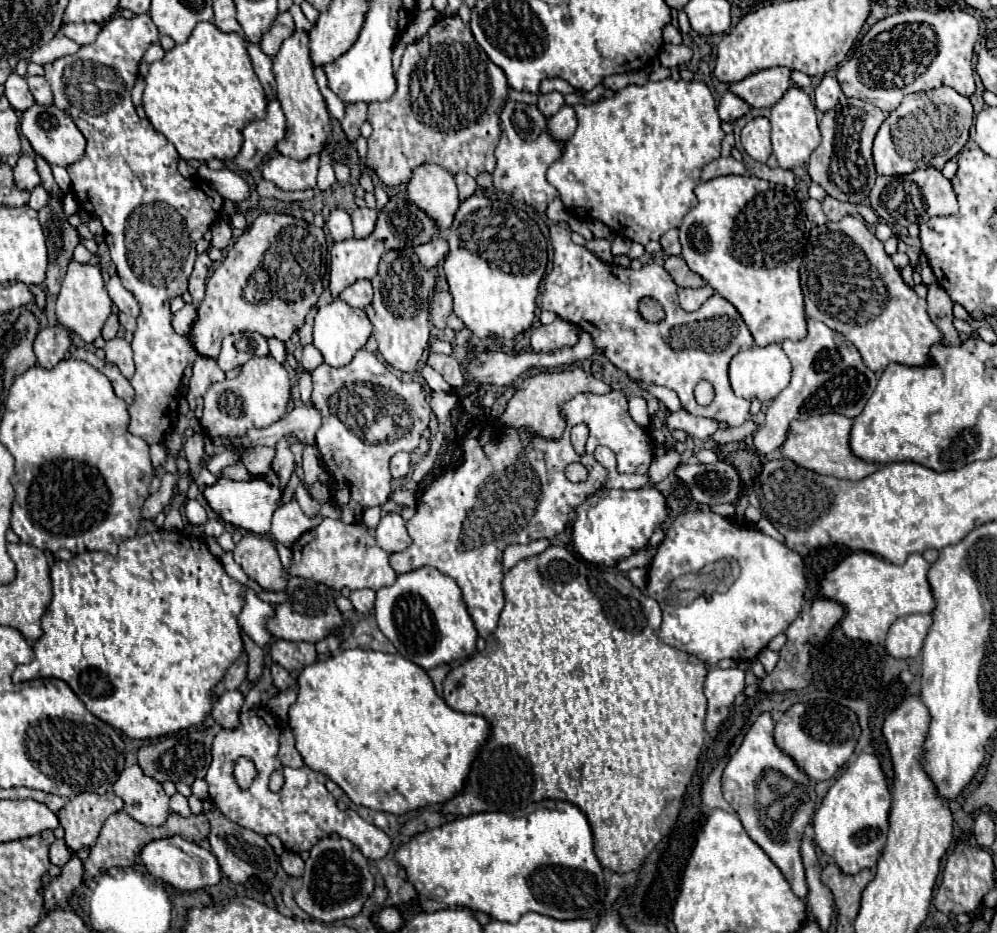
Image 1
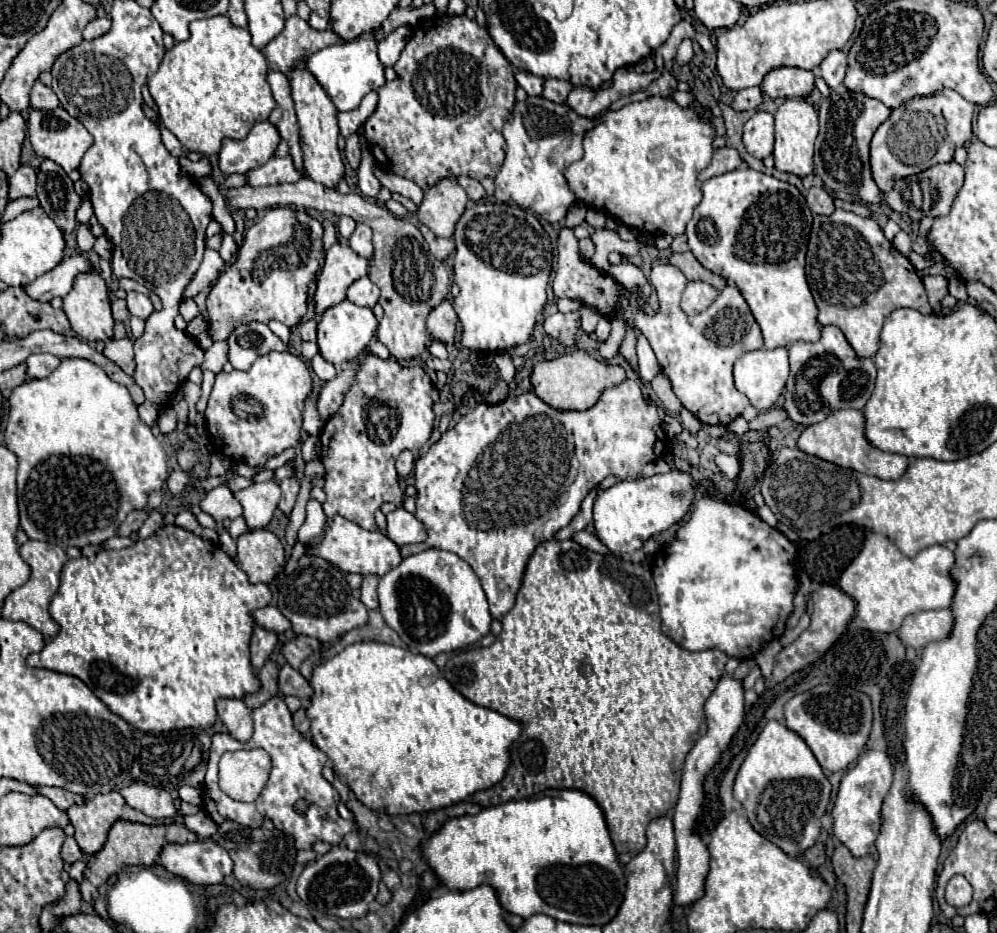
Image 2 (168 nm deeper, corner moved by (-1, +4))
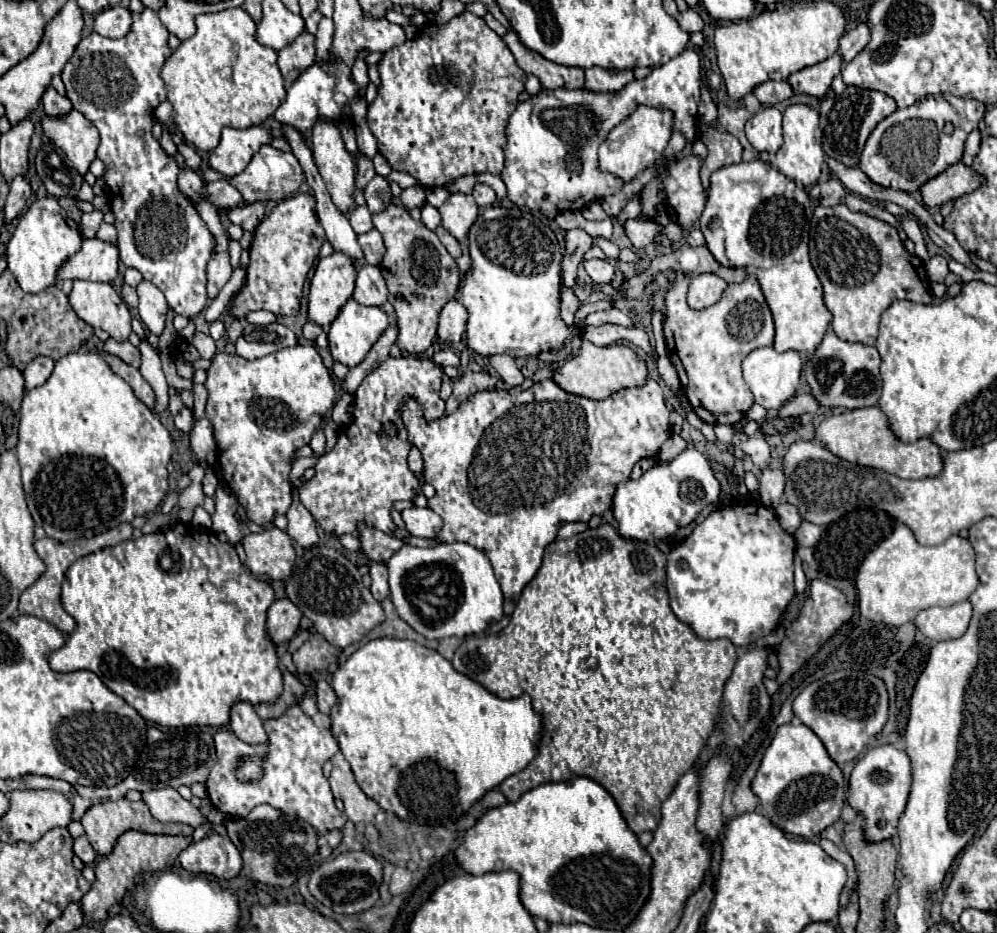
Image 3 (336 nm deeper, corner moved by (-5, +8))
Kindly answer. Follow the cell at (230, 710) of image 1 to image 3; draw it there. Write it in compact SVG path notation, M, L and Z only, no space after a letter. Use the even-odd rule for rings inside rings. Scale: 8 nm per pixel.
M235 703L231 709L231 723L229 729L245 743L249 745L257 745L257 743L265 743L267 735L263 729L263 721L259 719L259 715L255 713L251 703Z

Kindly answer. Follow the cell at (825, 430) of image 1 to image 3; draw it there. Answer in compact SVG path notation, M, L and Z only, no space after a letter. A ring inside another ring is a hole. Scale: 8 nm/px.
M879 407L853 409L827 417L817 429L817 439L823 441L833 455L845 461L863 467L875 467L903 479L935 477L943 469L943 449L935 445L931 437L921 437L913 443L903 443L901 439L895 437L895 433L887 423L887 415L883 415Z

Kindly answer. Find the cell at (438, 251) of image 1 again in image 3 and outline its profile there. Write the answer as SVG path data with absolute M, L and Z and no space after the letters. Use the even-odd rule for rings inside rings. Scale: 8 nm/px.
M437 227L437 231L435 231L437 235L439 235L439 239L441 239L441 243L445 245L445 249L457 259L457 257L461 257L461 247L459 247L459 243L457 243L457 239L447 231L447 229L443 229L443 227Z

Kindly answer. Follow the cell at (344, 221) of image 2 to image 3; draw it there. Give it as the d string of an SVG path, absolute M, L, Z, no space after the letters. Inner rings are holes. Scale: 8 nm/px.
M355 207L351 213L349 213L349 221L351 221L351 227L355 233L367 233L373 229L373 221L371 221L371 211L367 207Z

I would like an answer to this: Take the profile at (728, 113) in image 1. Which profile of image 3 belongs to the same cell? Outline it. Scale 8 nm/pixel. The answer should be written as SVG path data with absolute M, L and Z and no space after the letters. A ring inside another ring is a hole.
M767 81L767 83L759 85L753 93L757 95L757 99L759 99L763 105L775 105L775 103L779 103L779 101L789 99L789 97L793 95L793 87L791 87L787 81L779 81L779 83Z

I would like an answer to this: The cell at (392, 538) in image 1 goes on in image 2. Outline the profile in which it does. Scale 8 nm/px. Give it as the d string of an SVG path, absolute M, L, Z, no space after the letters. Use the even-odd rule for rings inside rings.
M399 507L387 515L387 537L401 547L401 545L425 541L427 533L425 533L425 527L415 519L415 515Z

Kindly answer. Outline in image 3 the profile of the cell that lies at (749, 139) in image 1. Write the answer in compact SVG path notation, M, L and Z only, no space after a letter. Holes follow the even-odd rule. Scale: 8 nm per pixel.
M767 107L757 111L745 125L745 133L749 143L757 151L775 153L783 145L783 129L781 129L781 113L775 107Z

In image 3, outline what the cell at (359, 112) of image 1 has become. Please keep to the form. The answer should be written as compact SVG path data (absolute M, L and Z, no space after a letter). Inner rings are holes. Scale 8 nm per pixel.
M357 157L357 187L363 191L373 177L375 177L375 169L373 169L371 159Z

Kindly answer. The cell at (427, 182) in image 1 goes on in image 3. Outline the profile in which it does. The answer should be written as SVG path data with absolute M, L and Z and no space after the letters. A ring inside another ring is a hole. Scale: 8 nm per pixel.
M453 193L441 207L439 207L443 227L457 237L459 243L467 241L467 231L471 229L471 223L475 223L479 215L479 207L471 195Z

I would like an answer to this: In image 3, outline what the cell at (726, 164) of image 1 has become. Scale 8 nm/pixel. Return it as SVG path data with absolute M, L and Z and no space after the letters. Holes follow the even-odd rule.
M717 127L707 129L701 135L701 141L707 145L707 159L701 165L701 181L705 191L709 189L709 175L715 169L725 165L733 165L741 161L741 143L727 131L719 131Z

